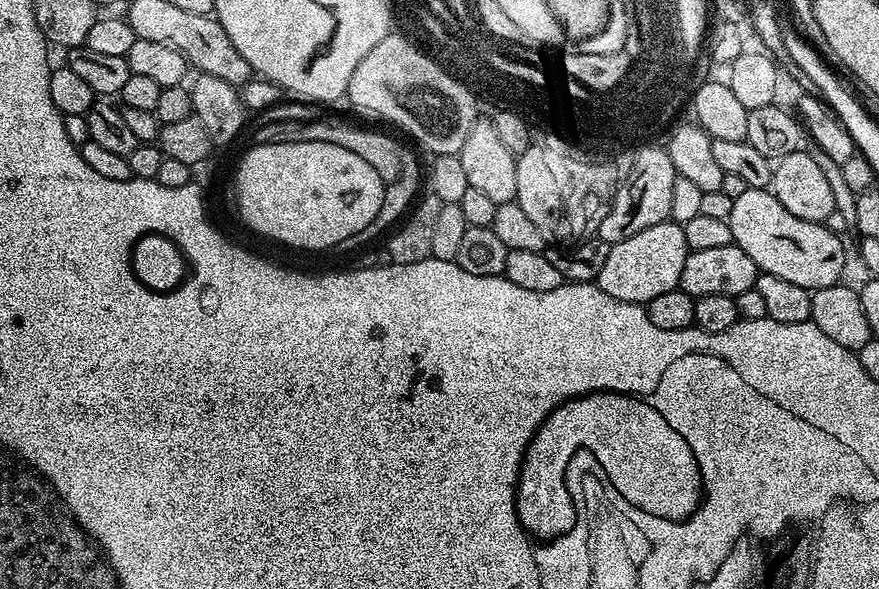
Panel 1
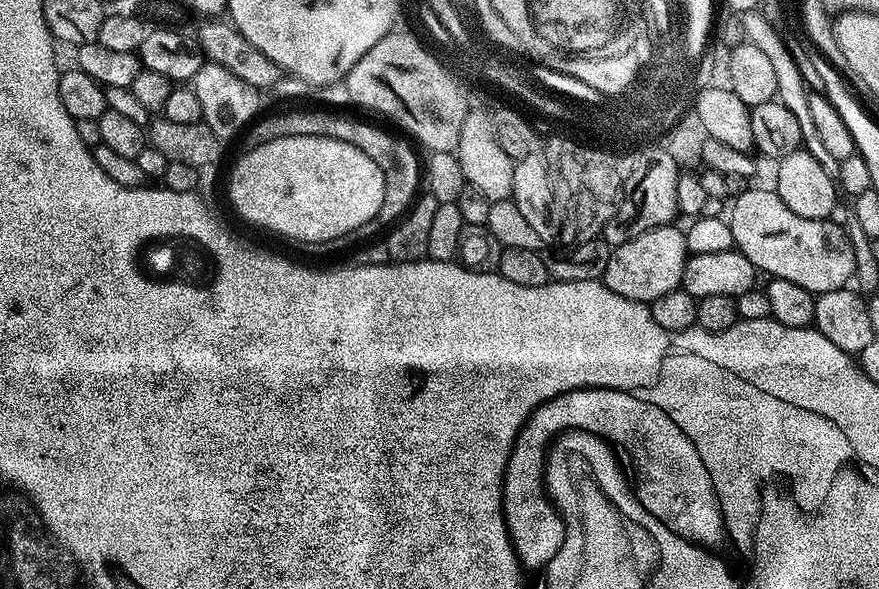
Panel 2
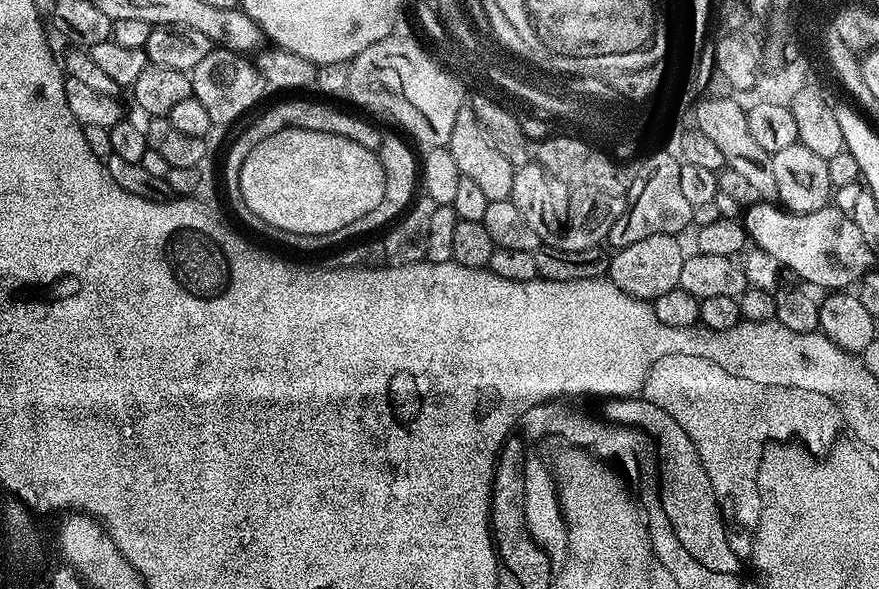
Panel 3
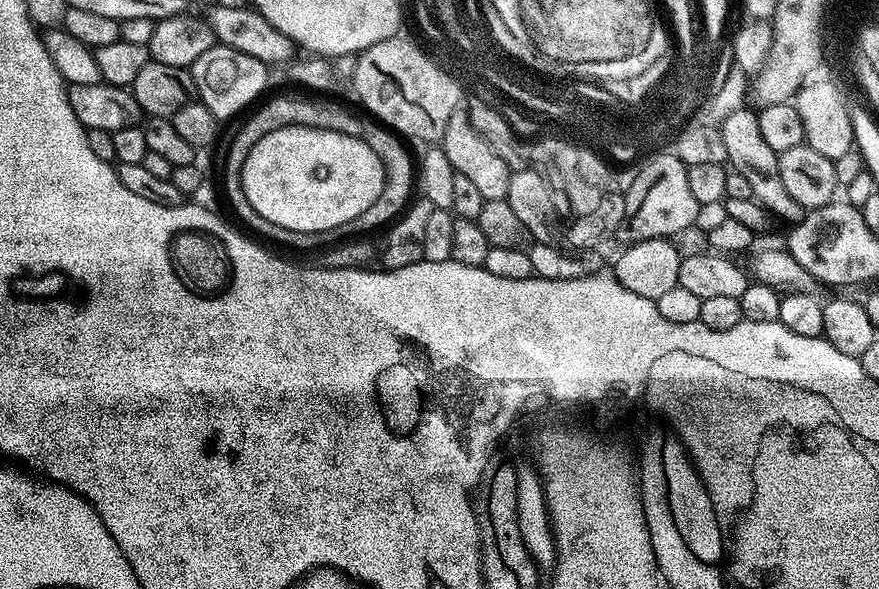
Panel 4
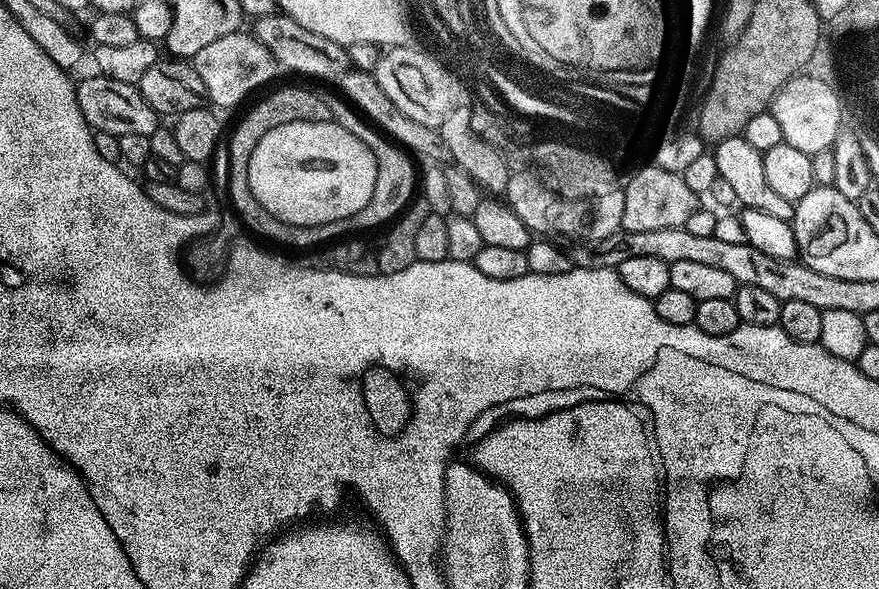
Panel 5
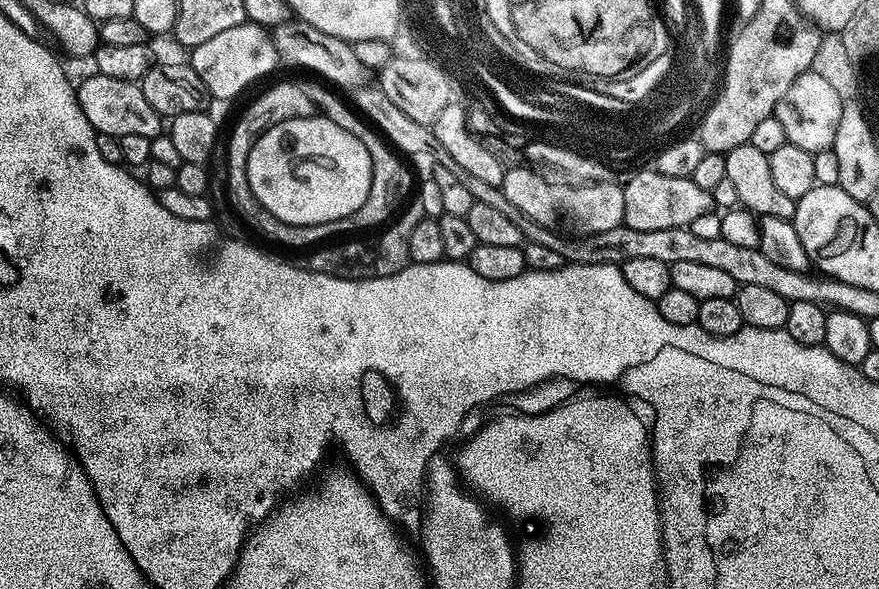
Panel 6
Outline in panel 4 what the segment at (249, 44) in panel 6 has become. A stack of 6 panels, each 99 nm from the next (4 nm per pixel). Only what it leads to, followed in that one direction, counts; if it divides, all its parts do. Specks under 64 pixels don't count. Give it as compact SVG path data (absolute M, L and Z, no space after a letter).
M217 42L192 63L190 71L195 95L199 103L205 104L210 114L216 116L217 121L224 122L238 115L247 104L255 105L265 95L263 92L270 88L268 67L242 50Z

